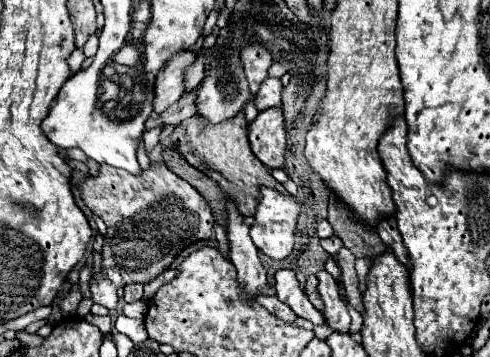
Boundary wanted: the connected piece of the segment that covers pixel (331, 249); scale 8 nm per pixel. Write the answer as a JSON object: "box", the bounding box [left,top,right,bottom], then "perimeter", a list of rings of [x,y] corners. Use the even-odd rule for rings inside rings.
{"box":[320,236,342,256],"perimeter":[[[330,236],[330,238],[326,238],[326,240],[320,240],[320,244],[322,244],[322,248],[324,248],[330,256],[336,256],[338,250],[342,248],[342,240],[340,240],[338,236]]]}

